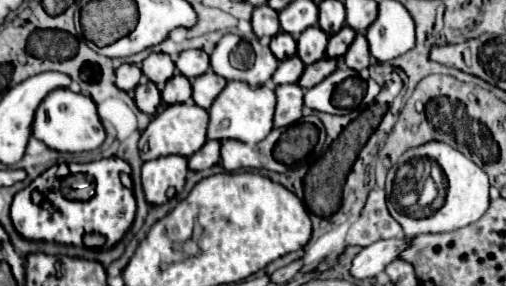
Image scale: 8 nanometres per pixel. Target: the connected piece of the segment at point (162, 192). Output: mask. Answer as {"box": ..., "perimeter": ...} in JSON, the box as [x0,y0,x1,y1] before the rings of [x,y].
{"box":[142,157,188,205],"perimeter":[[[158,157],[142,165],[142,187],[150,205],[162,205],[168,201],[168,187],[182,191],[188,173],[186,157]]]}

